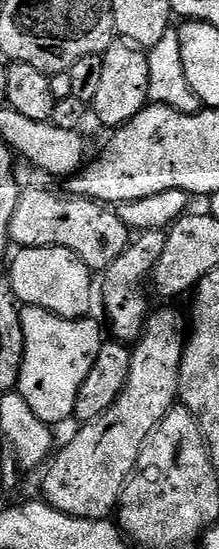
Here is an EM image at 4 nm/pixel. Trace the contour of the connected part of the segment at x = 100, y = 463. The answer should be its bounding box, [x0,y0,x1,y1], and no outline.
[44,309,186,519]

